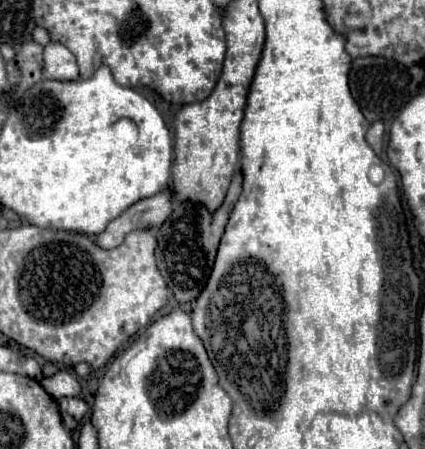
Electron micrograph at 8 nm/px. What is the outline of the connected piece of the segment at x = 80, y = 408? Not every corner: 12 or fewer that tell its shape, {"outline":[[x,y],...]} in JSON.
{"outline":[[64,397],[58,401],[62,413],[82,421],[86,403],[80,397]]}

